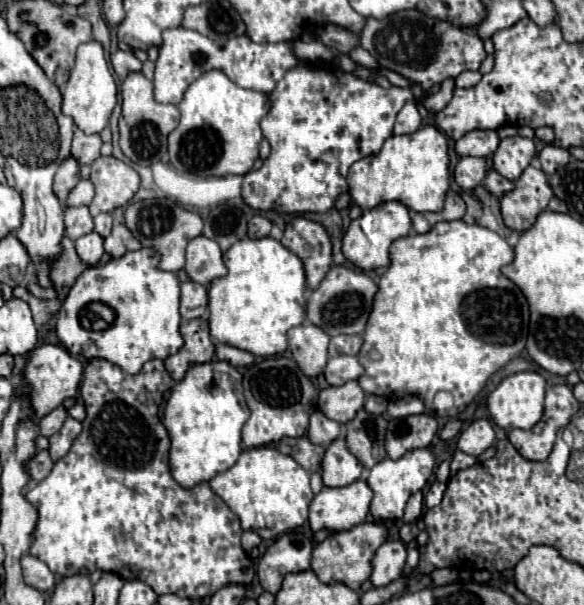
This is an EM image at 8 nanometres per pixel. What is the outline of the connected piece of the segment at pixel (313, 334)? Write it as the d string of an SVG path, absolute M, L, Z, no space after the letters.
M301 323L289 329L287 341L295 363L301 367L301 371L305 371L305 375L317 377L325 369L329 357L329 335L325 335L325 331L321 331L313 323Z

